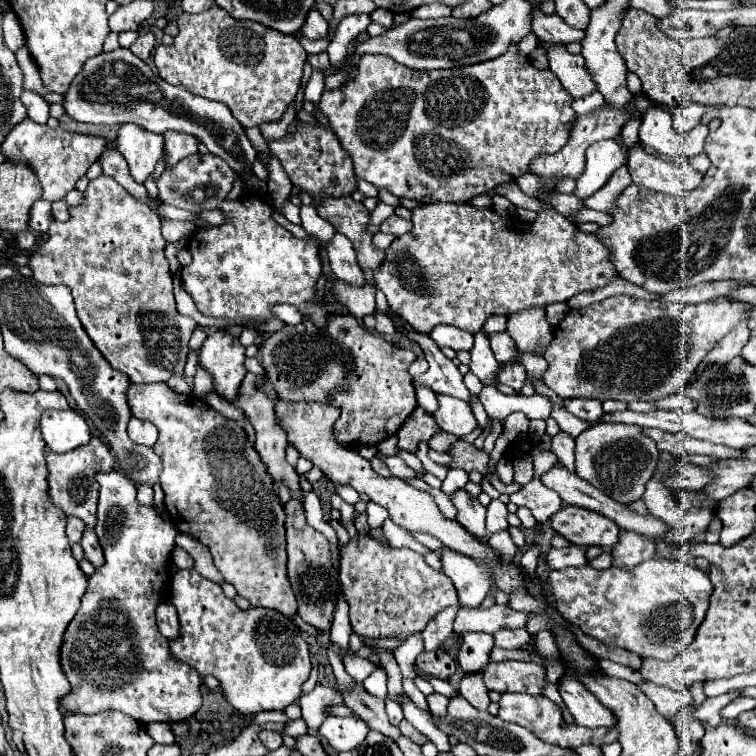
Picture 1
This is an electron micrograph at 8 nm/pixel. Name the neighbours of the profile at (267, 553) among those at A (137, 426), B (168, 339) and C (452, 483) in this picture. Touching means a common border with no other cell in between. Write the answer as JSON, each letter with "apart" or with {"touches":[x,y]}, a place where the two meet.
{"A":{"touches":[151,423]},"B":{"touches":[149,382]},"C":"apart"}

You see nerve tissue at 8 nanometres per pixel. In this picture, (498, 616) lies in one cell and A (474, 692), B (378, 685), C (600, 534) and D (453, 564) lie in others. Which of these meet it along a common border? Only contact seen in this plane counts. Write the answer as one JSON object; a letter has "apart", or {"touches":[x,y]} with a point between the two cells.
{"A":"apart","B":"apart","C":"apart","D":{"touches":[468,607]}}

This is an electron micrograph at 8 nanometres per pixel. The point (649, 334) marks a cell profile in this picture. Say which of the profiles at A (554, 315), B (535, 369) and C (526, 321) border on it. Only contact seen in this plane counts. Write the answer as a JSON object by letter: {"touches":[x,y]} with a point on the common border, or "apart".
{"A":{"touches":[562,319]},"B":{"touches":[546,369]},"C":{"touches":[549,342]}}

